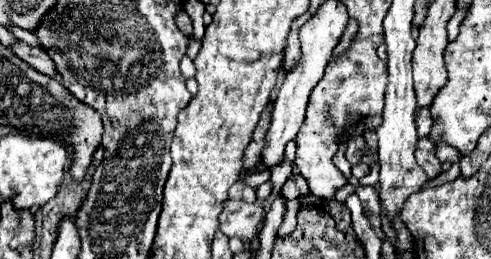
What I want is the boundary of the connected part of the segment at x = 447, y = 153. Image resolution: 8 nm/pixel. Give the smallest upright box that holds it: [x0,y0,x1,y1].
[436,144,462,164]

